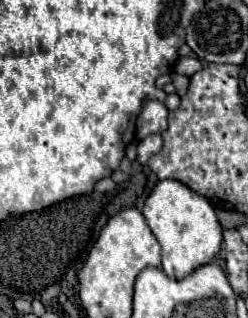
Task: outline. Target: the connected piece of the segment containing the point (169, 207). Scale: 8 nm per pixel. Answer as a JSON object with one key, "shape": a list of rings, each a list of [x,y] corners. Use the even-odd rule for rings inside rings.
{"shape":[[[160,180],[142,210],[152,234],[162,246],[162,270],[166,276],[182,280],[200,266],[214,260],[222,244],[222,228],[210,202],[178,180]]]}

